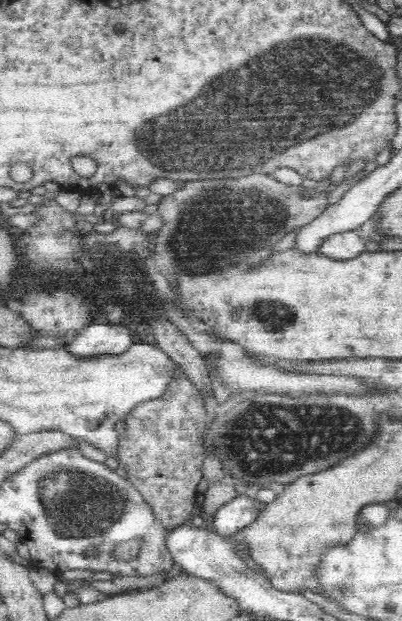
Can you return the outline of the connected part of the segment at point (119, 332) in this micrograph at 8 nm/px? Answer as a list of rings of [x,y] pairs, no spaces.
[[[95,321],[83,327],[64,350],[75,357],[94,357],[114,355],[128,349],[132,335],[127,326],[118,321],[96,323]]]

